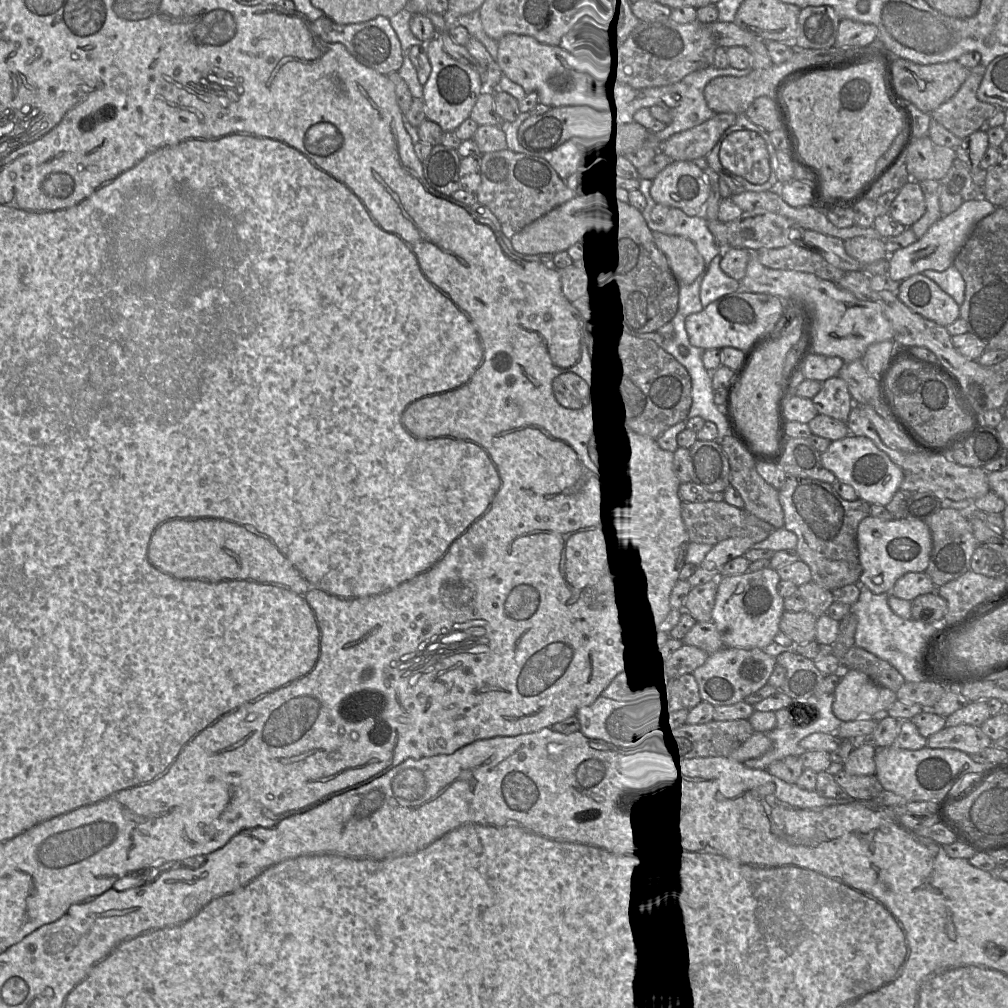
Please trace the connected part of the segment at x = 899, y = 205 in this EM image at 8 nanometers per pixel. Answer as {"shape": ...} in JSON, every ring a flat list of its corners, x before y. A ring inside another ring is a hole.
{"shape":[[910,179,898,191,888,214,909,228,924,215,925,211,926,203,920,184]]}

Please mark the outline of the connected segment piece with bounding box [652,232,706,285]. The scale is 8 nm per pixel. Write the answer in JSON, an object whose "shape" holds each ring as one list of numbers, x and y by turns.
{"shape":[[660,232,652,236,679,285,691,285,705,272,704,259,691,240]]}

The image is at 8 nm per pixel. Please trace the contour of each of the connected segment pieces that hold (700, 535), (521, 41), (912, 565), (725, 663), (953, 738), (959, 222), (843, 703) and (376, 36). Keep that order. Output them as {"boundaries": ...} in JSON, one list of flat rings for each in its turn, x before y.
{"boundaries":[[[721,501,682,502,681,517,686,528,689,543,714,546,729,538,748,538,753,543,765,540,769,533,746,522,746,512]],[[507,34,497,41,495,59,503,76,520,85,525,92,536,93,539,103,548,107,586,107,594,98,593,82,582,73,580,64,567,56,558,46,539,43,525,35]],[[868,516,857,528,858,558,862,568,859,582,875,594,889,595,895,582,908,572,925,572,932,547,925,521,914,518,884,521]],[[772,644,765,651,761,649,742,649,723,646,719,651,708,656,706,662,692,674,696,680,701,700,713,707,736,704,767,685,776,665,778,653,789,651,792,647]],[[958,725,944,727,927,738,929,749,953,749,967,755,976,754,992,746,992,741,980,730,980,727]],[[979,198,967,201,953,213,942,216,916,242,888,256,888,276,896,282,902,282,925,270,944,271,948,269,953,265,956,254,969,238,976,224,994,212,996,208,985,198]],[[844,669,841,672,833,697,832,711,841,722,860,718,876,719,881,715,886,715,890,706,897,701,896,692,876,684,865,674,851,669]],[[379,16,363,23,341,25,321,17,312,22,312,30,324,42,343,44,359,63,380,74,398,72,403,64,405,55,388,18]]]}

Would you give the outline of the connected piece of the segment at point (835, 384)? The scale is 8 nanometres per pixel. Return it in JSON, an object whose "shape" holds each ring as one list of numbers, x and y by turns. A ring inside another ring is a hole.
{"shape":[[835,376,822,382,822,388,811,399,819,414,847,423,855,401,852,399,846,382]]}

